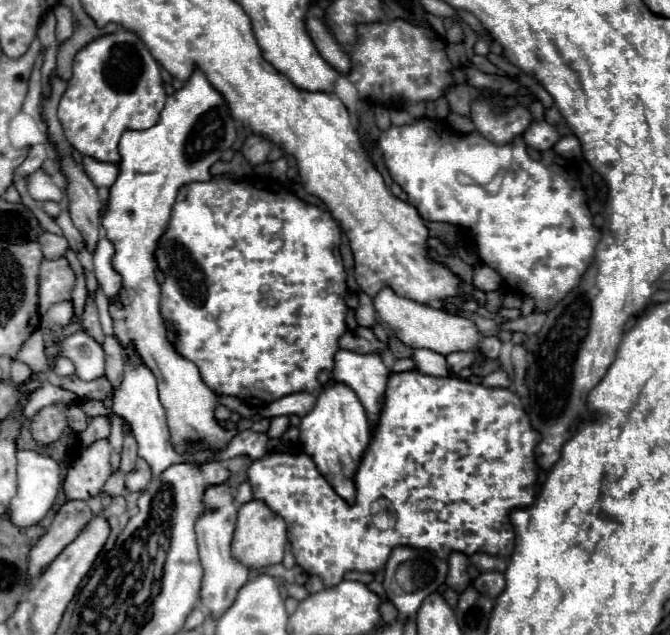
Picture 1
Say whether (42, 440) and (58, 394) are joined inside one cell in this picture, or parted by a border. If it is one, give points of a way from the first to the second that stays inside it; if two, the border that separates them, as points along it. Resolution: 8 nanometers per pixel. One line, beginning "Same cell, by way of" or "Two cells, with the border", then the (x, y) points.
Two cells, with the border (27, 422), (31, 421), (31, 418), (45, 406), (50, 406), (57, 402), (64, 402), (70, 405)

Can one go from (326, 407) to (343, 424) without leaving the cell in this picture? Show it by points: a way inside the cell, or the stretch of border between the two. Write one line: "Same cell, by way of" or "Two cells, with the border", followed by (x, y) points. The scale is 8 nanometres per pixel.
Same cell, by way of (335, 406)

